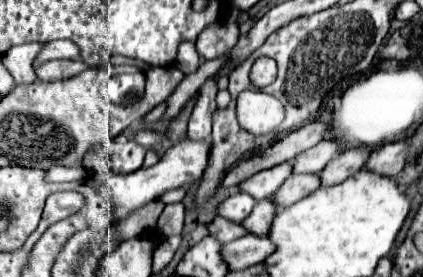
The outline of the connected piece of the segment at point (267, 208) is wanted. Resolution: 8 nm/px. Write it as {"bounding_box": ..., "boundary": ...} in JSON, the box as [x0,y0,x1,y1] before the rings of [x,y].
{"bounding_box":[241,198,277,236],"boundary":[[[267,198],[267,200],[261,200],[257,202],[257,206],[253,208],[253,212],[241,222],[251,234],[257,234],[257,236],[269,236],[269,230],[271,230],[271,224],[277,216],[277,204]]]}

